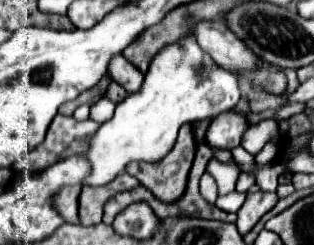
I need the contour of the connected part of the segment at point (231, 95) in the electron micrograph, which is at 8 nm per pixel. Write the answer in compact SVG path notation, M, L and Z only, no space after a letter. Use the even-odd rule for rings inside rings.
M192 36L162 48L152 60L142 88L120 102L114 116L86 142L88 148L84 156L90 160L90 176L82 184L102 186L122 174L130 162L156 162L164 158L170 148L174 148L182 124L200 122L220 112L234 110L240 98L242 90L238 88L238 80L214 64ZM200 68L204 68L204 74L198 74Z

